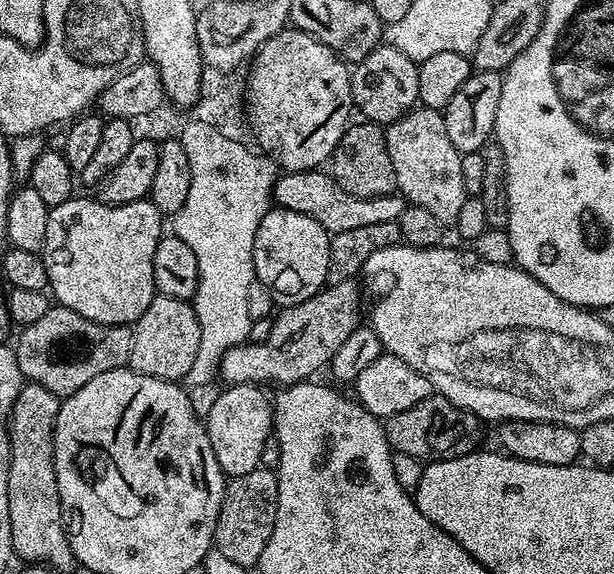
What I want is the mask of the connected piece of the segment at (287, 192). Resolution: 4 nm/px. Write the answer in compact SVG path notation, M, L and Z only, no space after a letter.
M322 169L283 172L274 184L273 200L281 208L300 211L316 219L316 223L320 223L320 227L324 227L331 235L340 231L353 231L356 227L369 227L371 223L397 221L407 207L408 203L400 193L374 197L352 195L340 187L340 183L336 183L333 174L324 172Z

